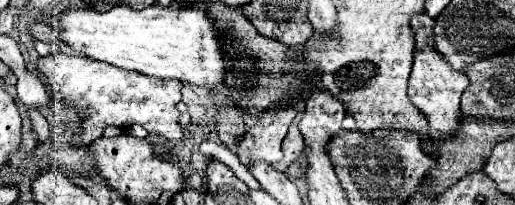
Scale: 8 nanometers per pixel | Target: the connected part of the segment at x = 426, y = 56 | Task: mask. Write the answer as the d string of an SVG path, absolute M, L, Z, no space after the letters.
M424 48L422 52L416 50L414 54L414 66L408 80L408 98L410 102L428 118L430 126L440 132L440 136L446 136L456 130L462 114L460 114L460 96L464 88L468 86L468 76L456 72L442 56L440 52L432 48Z

